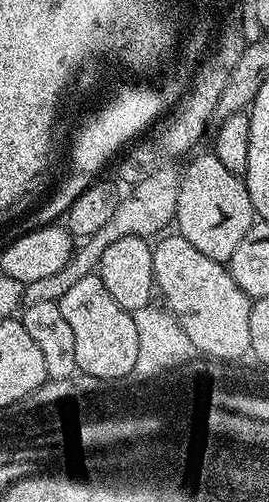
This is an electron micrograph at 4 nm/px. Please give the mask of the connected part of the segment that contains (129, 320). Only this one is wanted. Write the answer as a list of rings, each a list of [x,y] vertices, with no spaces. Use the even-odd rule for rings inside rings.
[[[97,273],[84,276],[73,288],[68,288],[58,302],[64,321],[72,327],[72,337],[76,343],[76,364],[78,370],[88,376],[103,380],[109,378],[130,378],[136,368],[139,355],[139,337],[131,311],[120,308],[112,300],[108,288],[99,280]]]

